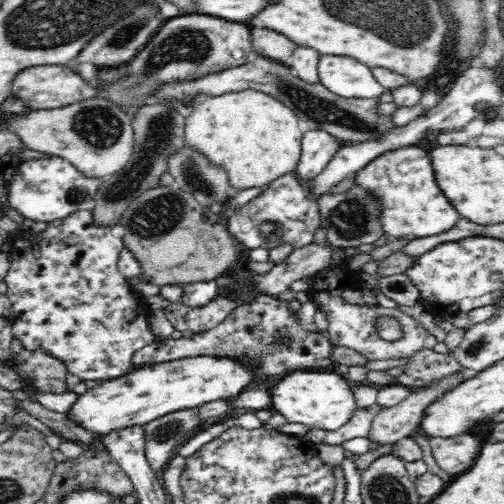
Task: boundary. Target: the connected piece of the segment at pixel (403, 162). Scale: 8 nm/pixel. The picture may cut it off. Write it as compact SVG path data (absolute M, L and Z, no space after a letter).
M410 145L386 152L355 172L353 186L367 192L377 202L382 230L392 238L426 238L442 234L458 222L458 214L436 184L431 158L426 150Z

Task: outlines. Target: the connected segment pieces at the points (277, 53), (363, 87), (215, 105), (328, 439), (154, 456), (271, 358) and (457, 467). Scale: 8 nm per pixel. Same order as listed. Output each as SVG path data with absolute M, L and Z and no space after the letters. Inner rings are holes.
M251 27L251 44L253 51L278 62L288 62L297 50L294 42L278 32L268 28Z
M320 55L319 83L328 91L347 99L378 99L385 91L372 76L370 67L349 56Z
M254 89L243 90L242 92L230 92L230 94L224 94L222 96L203 97L196 102L195 110L192 115L186 118L184 145L199 152L207 160L207 163L211 164L211 166L221 168L226 173L229 180L229 186L232 186L232 188L236 188L238 191L248 190L248 188L265 188L267 184L270 184L273 180L282 178L282 176L286 176L286 174L290 174L290 172L295 172L296 165L300 158L301 138L303 137L303 132L299 127L299 122L300 119L294 115L294 112L292 112L290 108L278 102L274 97L268 96L267 94L258 92Z
M376 403L367 407L357 406L353 415L350 416L348 422L340 428L333 431L316 429L305 435L305 438L314 441L314 443L326 443L339 445L344 440L350 438L358 438L358 436L368 437L372 430L374 419L379 415L385 407Z
M197 408L170 412L162 418L144 425L146 429L146 457L154 472L162 472L170 459L176 456L180 446L198 428Z
M258 294L248 303L238 306L220 326L202 334L193 334L190 338L158 338L134 352L132 363L136 368L141 368L196 355L226 355L236 357L236 359L242 355L246 363L252 363L258 373L274 376L275 374L285 375L290 371L300 369L317 370L322 366L328 366L332 362L330 354L332 354L333 345L326 333L302 328L288 302L276 296ZM284 335L292 337L290 344L279 342L279 338Z
M474 434L454 438L430 438L429 445L436 465L446 474L460 475L480 454L482 444Z

